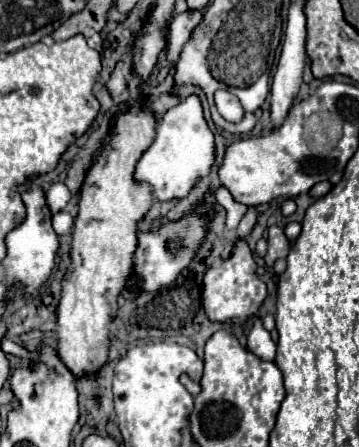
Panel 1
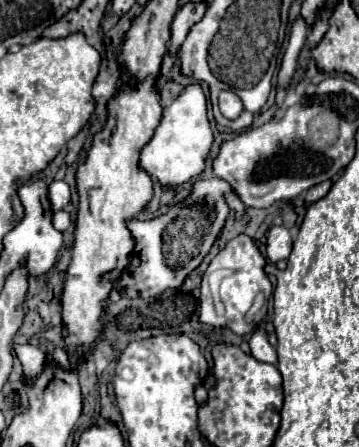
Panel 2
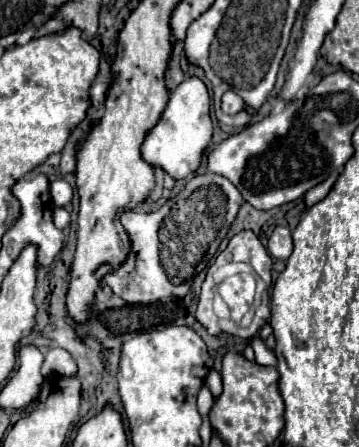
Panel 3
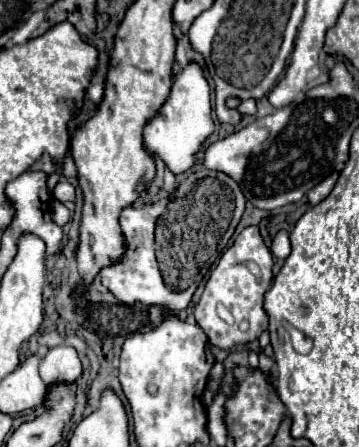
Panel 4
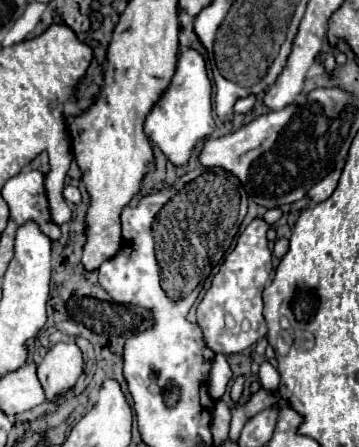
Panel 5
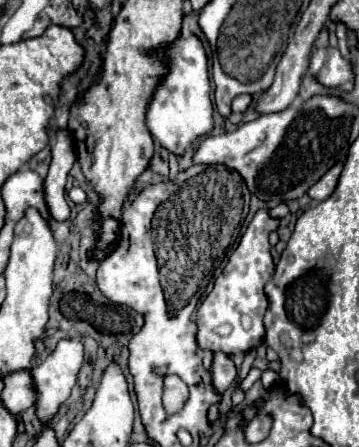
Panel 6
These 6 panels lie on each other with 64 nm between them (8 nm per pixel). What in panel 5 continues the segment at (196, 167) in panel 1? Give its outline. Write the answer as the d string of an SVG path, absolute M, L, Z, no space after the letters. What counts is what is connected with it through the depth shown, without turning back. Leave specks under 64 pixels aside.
M188 48L178 56L176 74L164 92L164 96L158 100L158 104L152 108L152 112L146 118L144 132L152 144L156 144L164 156L176 166L186 166L196 144L210 136L214 130L214 118L212 118L212 84L206 74L204 58Z

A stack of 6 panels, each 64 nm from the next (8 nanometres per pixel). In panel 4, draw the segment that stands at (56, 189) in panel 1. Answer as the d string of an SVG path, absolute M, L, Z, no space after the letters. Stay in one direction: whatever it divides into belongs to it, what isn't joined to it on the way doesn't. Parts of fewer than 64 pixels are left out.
M60 180L58 184L56 184L56 188L52 190L52 194L54 194L54 198L58 200L58 202L66 203L66 202L74 202L75 201L75 187L70 184L70 182L66 182L66 180Z

